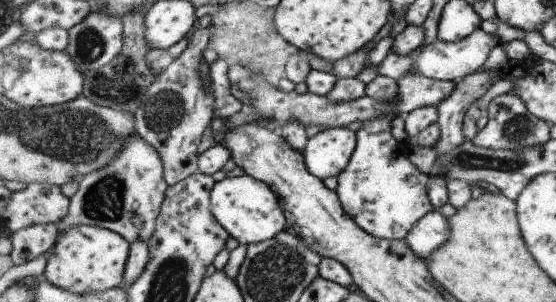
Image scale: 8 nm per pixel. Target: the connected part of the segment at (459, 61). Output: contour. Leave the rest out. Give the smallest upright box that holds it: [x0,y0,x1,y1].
[378,29,501,82]

